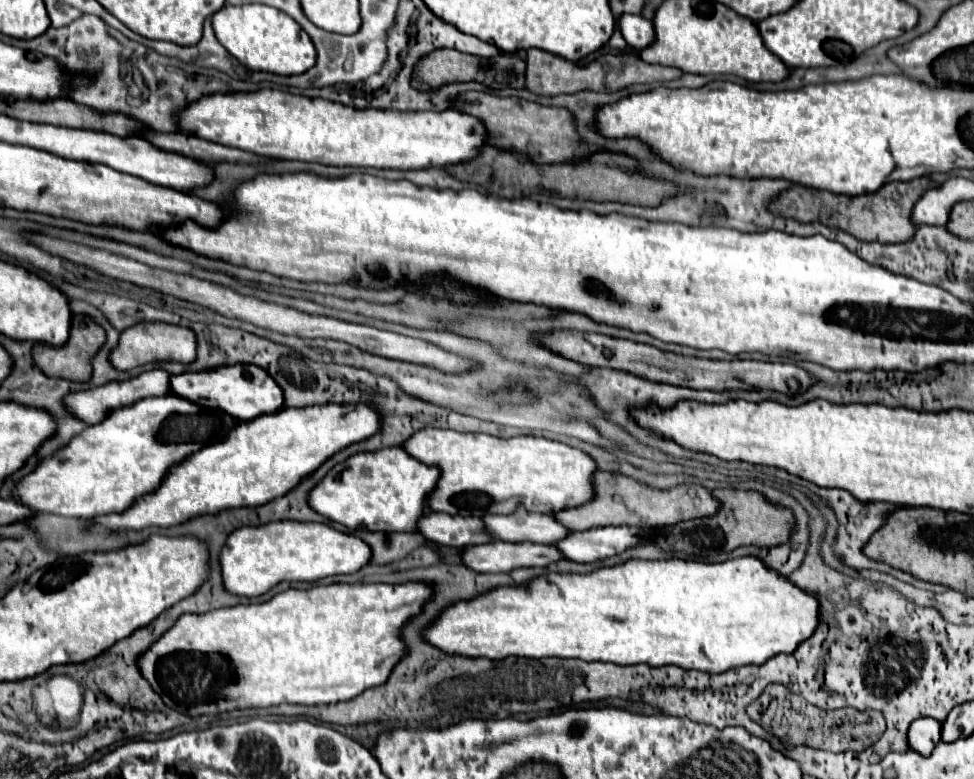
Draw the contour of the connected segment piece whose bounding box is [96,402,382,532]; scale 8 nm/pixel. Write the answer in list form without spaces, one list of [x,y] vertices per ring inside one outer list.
[[[370,402],[360,404],[332,404],[330,406],[304,406],[304,408],[282,408],[274,414],[262,414],[250,422],[240,422],[226,440],[206,446],[192,458],[186,458],[186,462],[174,466],[170,470],[170,476],[164,478],[158,492],[148,494],[146,498],[138,498],[130,510],[122,514],[110,514],[96,518],[98,524],[106,526],[108,530],[142,530],[146,526],[174,526],[188,518],[194,518],[198,514],[216,514],[218,510],[226,508],[240,508],[240,506],[258,506],[262,502],[270,502],[272,498],[278,498],[278,494],[286,494],[286,490],[298,486],[302,478],[314,474],[330,456],[340,452],[342,448],[362,442],[366,438],[372,438],[382,430],[380,426],[382,416],[378,408]]]

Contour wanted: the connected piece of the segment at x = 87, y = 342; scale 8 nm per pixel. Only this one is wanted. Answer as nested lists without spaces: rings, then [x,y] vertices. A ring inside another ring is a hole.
[[[74,316],[68,342],[62,346],[42,346],[42,342],[36,342],[34,344],[34,362],[48,376],[66,378],[72,382],[88,382],[90,370],[92,370],[92,358],[96,356],[96,352],[102,348],[104,342],[106,342],[106,332],[102,330],[100,324],[94,322],[94,318]]]

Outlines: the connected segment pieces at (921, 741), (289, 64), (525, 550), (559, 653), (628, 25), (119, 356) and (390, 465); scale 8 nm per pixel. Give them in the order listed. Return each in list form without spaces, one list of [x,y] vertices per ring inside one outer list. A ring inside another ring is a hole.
[[[918,718],[914,724],[910,724],[908,730],[908,742],[910,748],[922,756],[928,756],[934,746],[940,742],[940,722],[934,718]]]
[[[266,4],[224,6],[212,16],[212,26],[220,44],[238,58],[248,70],[272,74],[304,74],[316,64],[316,50],[310,36],[288,14]]]
[[[490,542],[464,548],[464,564],[476,572],[512,572],[516,568],[546,568],[552,562],[566,560],[552,544],[532,542]]]
[[[742,556],[732,558],[718,564],[706,564],[706,562],[692,562],[692,560],[628,560],[626,564],[612,566],[612,568],[600,568],[590,574],[548,574],[532,580],[530,584],[520,586],[502,586],[494,588],[486,594],[476,596],[470,602],[456,602],[448,606],[440,618],[424,630],[424,638],[440,648],[446,654],[460,654],[468,658],[490,658],[490,660],[502,660],[508,656],[522,656],[522,658],[580,658],[586,662],[612,662],[612,664],[648,664],[648,666],[668,666],[676,664],[684,670],[702,670],[702,672],[726,672],[736,666],[748,666],[748,664],[764,664],[770,658],[778,654],[792,654],[798,644],[802,644],[806,638],[814,634],[820,622],[820,602],[814,594],[794,586],[786,576],[780,576],[776,570],[768,568],[760,558],[756,556]]]
[[[638,14],[620,16],[618,26],[622,30],[624,40],[636,50],[644,50],[656,40],[656,32],[654,32],[652,22],[642,18],[642,16],[638,16]]]
[[[138,322],[136,326],[126,328],[122,332],[120,342],[110,356],[110,362],[118,370],[130,370],[130,368],[158,362],[158,360],[178,360],[178,362],[188,364],[188,362],[194,362],[196,348],[198,348],[198,340],[190,328],[166,324],[166,322]]]
[[[384,448],[362,452],[336,464],[330,474],[310,492],[310,506],[352,530],[384,530],[384,532],[418,532],[418,520],[428,510],[428,496],[434,492],[440,470],[426,466],[400,448]]]

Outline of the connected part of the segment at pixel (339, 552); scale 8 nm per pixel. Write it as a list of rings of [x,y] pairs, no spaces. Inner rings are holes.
[[[268,522],[266,526],[244,526],[230,534],[220,554],[226,590],[240,596],[260,596],[278,582],[320,580],[334,574],[352,574],[366,566],[372,550],[358,536],[334,530],[320,522]]]

